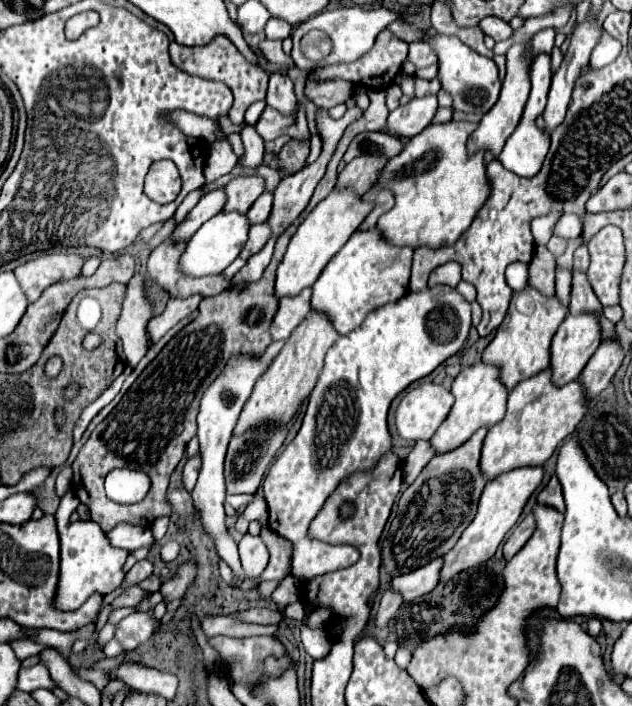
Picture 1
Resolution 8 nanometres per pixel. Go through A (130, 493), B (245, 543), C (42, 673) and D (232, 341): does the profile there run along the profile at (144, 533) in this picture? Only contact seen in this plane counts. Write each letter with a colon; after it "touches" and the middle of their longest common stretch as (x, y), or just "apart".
A: apart
B: apart
C: apart
D: touches (128, 523)

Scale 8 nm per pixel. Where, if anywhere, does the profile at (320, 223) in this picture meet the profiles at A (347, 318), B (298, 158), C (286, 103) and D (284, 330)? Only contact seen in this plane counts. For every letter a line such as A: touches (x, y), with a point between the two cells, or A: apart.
A: touches (330, 259)
B: apart
C: apart
D: touches (295, 295)

